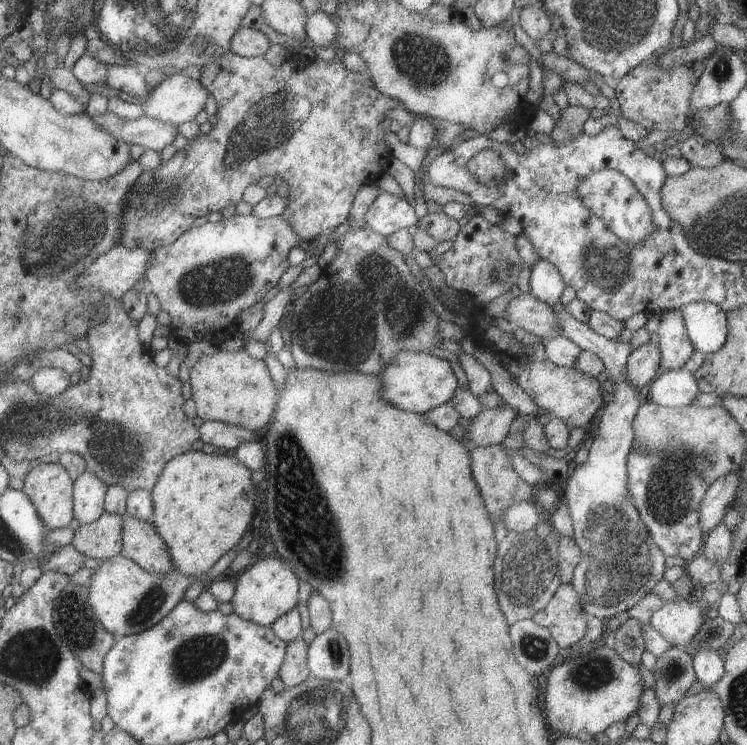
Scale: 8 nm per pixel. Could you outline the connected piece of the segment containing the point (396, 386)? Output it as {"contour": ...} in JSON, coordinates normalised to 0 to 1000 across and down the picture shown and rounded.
{"contour":[[[538,470],[530,478],[531,481],[527,481],[522,489],[514,491],[511,499],[503,502],[513,515],[510,530],[514,540],[522,540],[525,545],[546,553],[566,556],[605,537],[613,521],[613,510],[605,499],[600,482],[589,482],[573,472],[552,472],[552,470],[549,472]]]}

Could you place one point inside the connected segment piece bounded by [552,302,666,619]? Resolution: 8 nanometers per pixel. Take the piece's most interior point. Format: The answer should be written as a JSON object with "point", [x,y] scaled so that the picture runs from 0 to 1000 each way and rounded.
{"point":[831,756]}

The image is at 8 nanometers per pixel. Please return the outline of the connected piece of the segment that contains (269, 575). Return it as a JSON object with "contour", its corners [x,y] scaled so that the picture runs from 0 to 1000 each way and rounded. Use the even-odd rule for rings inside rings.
{"contour":[[[361,745],[347,750],[337,761],[324,765],[317,772],[315,795],[308,805],[313,821],[324,830],[347,838],[363,840],[375,827],[388,821],[400,808],[402,780],[396,776],[396,768],[380,750]]]}

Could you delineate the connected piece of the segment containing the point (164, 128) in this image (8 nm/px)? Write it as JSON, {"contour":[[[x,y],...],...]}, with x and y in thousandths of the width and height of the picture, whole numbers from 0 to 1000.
{"contour":[[[142,148],[139,153],[124,156],[123,161],[131,172],[139,172],[155,188],[174,195],[185,193],[195,201],[216,203],[230,193],[240,180],[233,166],[220,166],[193,154],[181,161],[163,160]]]}

